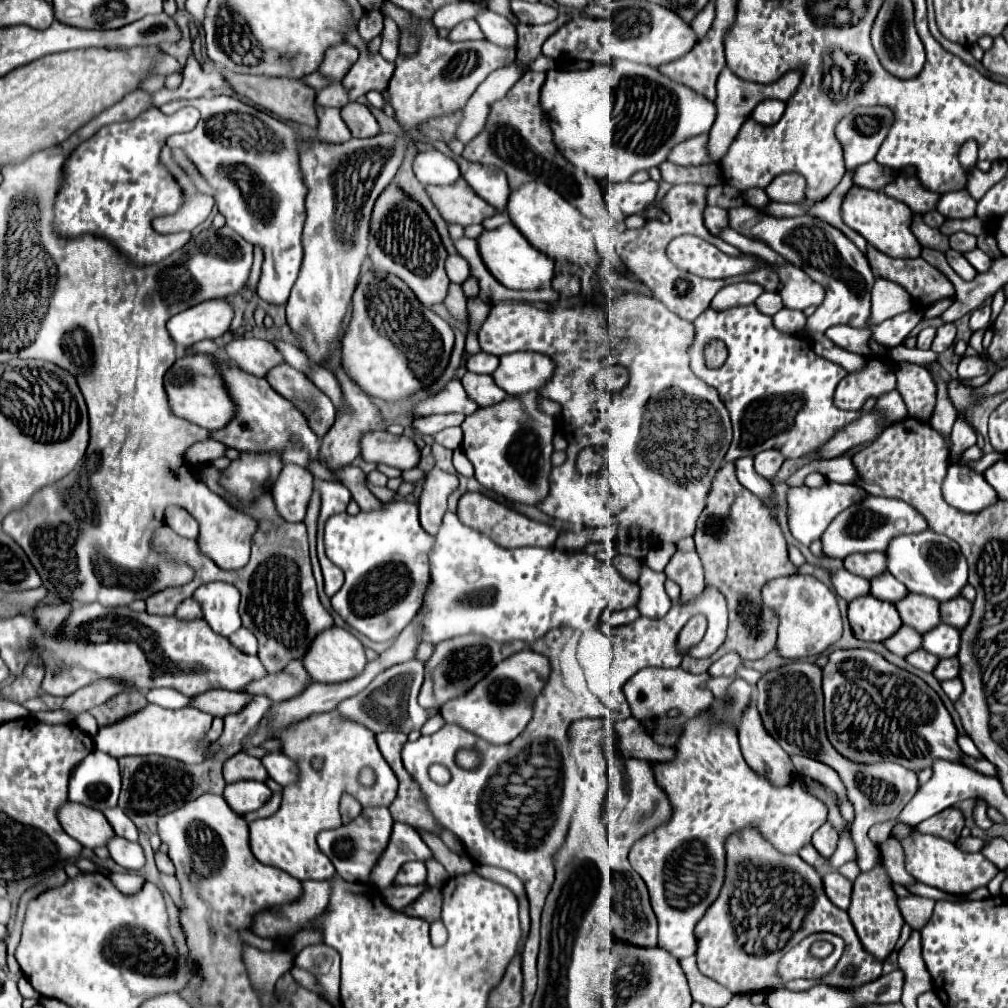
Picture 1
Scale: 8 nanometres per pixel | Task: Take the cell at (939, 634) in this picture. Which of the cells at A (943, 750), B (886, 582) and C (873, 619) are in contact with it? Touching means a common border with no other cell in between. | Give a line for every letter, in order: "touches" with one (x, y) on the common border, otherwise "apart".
A: apart
B: apart
C: apart

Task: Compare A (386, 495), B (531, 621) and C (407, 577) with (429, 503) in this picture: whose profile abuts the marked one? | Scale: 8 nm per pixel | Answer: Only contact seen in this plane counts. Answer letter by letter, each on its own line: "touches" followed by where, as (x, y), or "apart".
A: apart
B: touches (440, 524)
C: touches (420, 523)

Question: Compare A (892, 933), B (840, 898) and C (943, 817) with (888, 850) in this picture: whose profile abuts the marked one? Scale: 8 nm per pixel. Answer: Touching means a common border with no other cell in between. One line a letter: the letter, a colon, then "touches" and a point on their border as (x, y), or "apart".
A: touches (884, 869)
B: apart
C: apart

